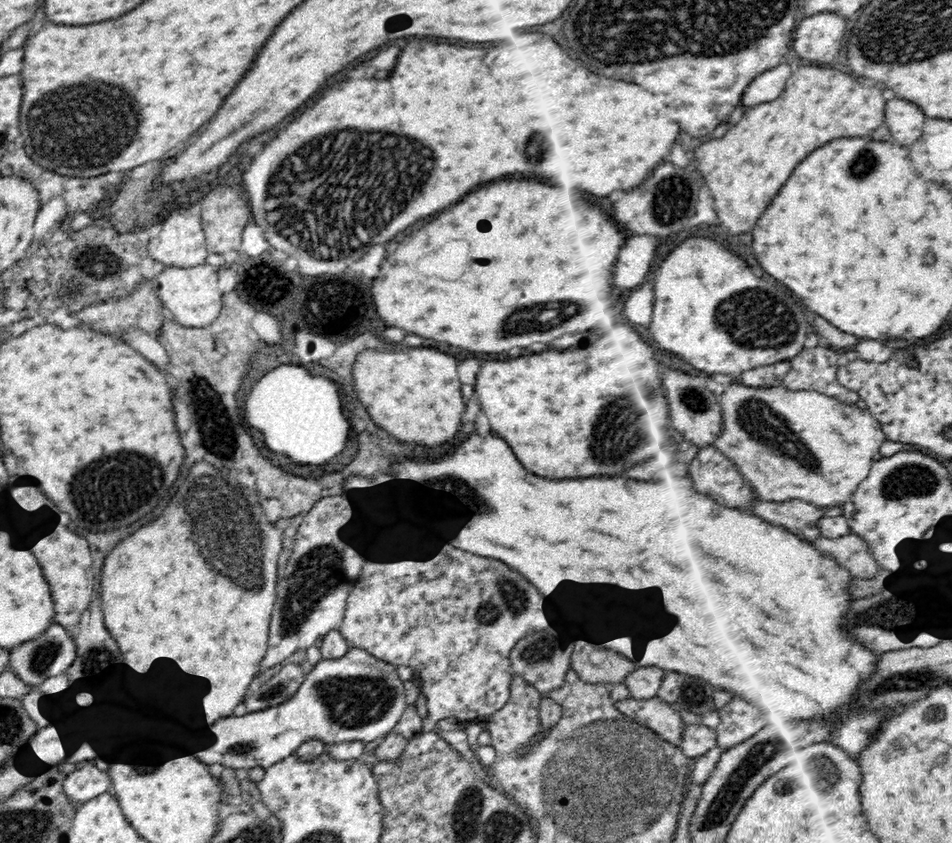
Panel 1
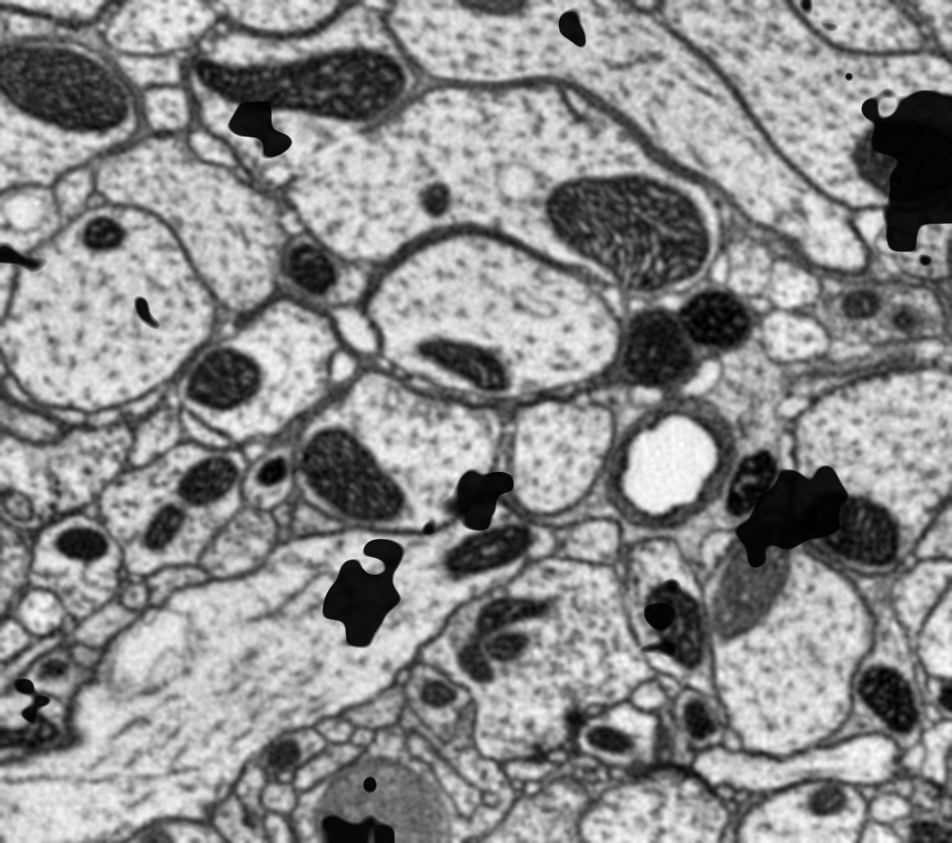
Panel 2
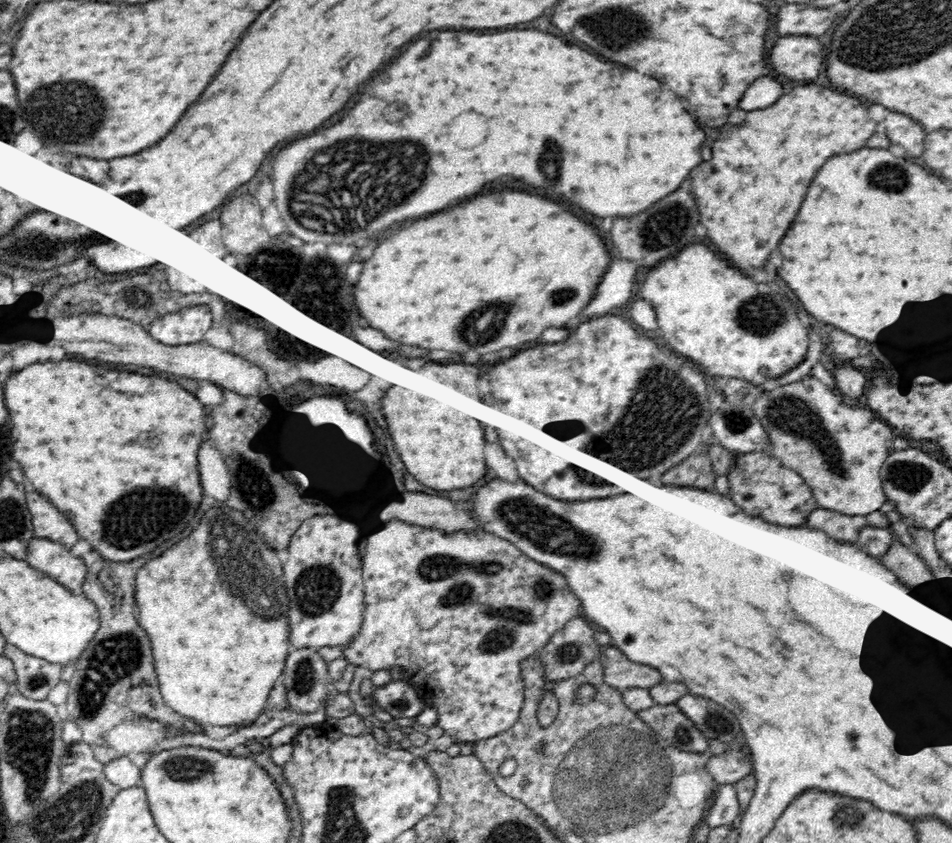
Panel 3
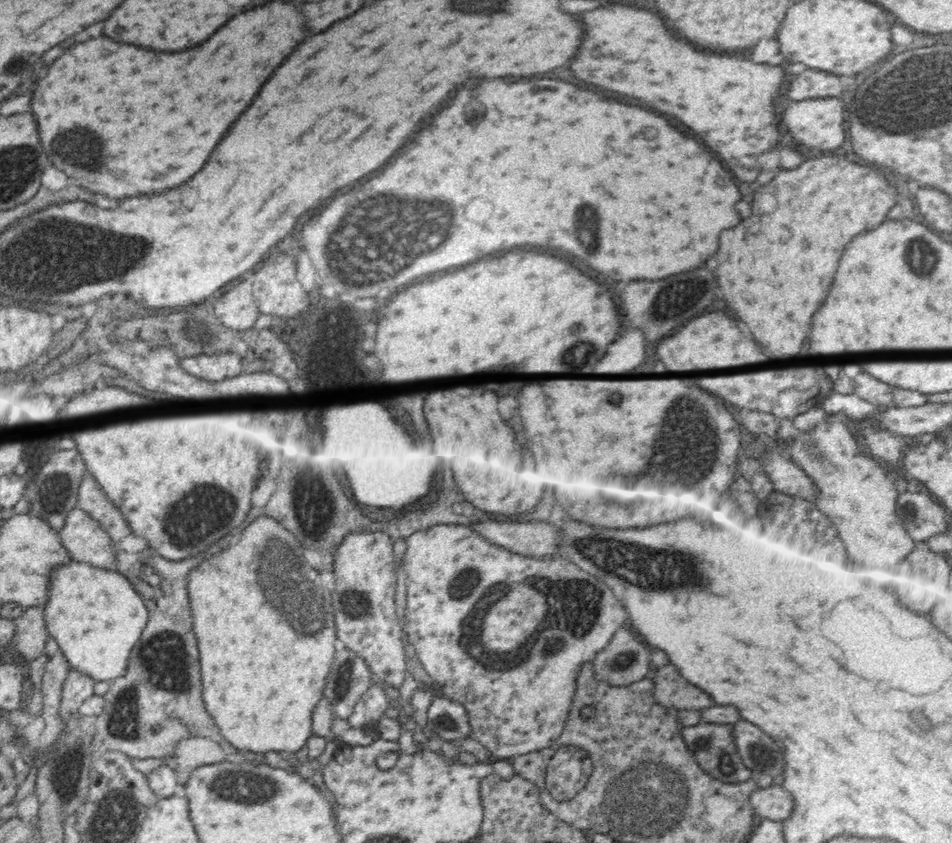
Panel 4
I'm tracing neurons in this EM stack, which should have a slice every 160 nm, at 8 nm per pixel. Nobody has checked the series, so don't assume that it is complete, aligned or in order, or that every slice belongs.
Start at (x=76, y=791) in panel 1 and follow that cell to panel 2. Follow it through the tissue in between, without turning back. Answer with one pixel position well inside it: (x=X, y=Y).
(x=885, y=808)

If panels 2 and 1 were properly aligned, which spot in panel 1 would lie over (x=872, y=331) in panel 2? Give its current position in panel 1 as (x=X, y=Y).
(x=110, y=301)

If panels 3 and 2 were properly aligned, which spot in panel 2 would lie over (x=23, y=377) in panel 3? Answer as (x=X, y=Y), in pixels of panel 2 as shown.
(x=951, y=394)

